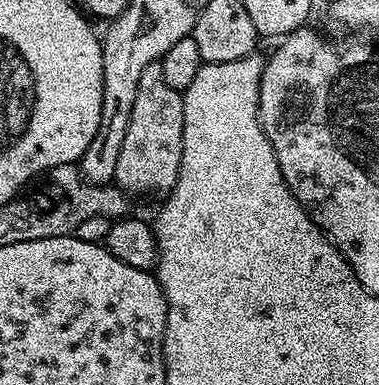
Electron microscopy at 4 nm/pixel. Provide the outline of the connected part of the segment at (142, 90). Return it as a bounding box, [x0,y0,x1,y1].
[115,61,183,196]

